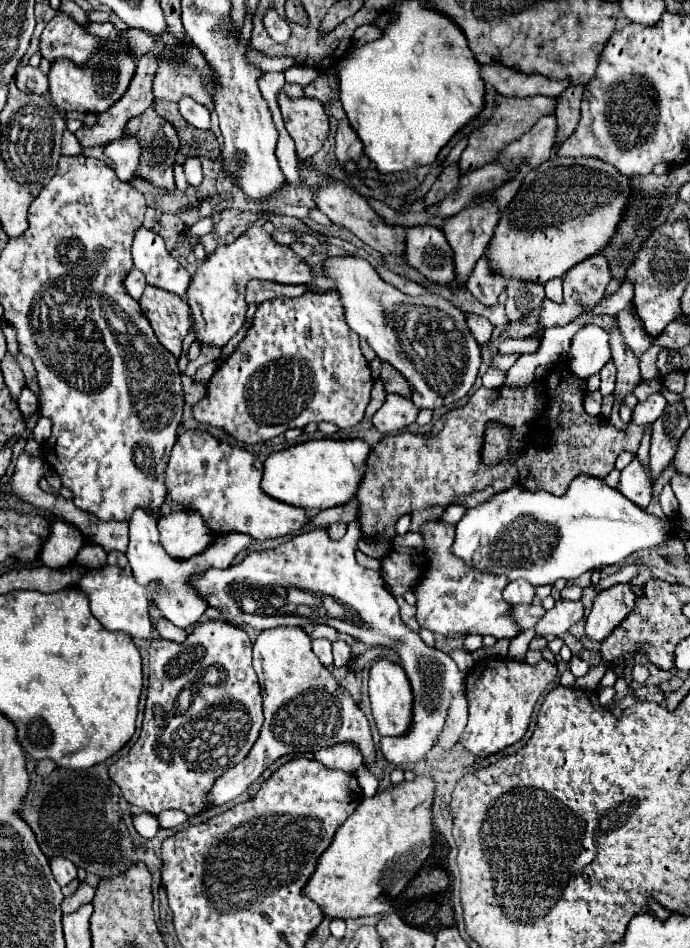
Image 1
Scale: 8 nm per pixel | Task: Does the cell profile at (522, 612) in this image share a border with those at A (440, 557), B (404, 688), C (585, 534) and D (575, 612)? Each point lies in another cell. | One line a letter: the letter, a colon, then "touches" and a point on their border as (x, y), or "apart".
A: touches (513, 620)
B: apart
C: apart
D: touches (539, 618)

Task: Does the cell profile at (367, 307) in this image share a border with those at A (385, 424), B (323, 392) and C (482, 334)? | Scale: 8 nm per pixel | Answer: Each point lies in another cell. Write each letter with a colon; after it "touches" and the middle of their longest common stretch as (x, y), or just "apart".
A: touches (414, 404)
B: touches (344, 315)
C: touches (471, 332)

